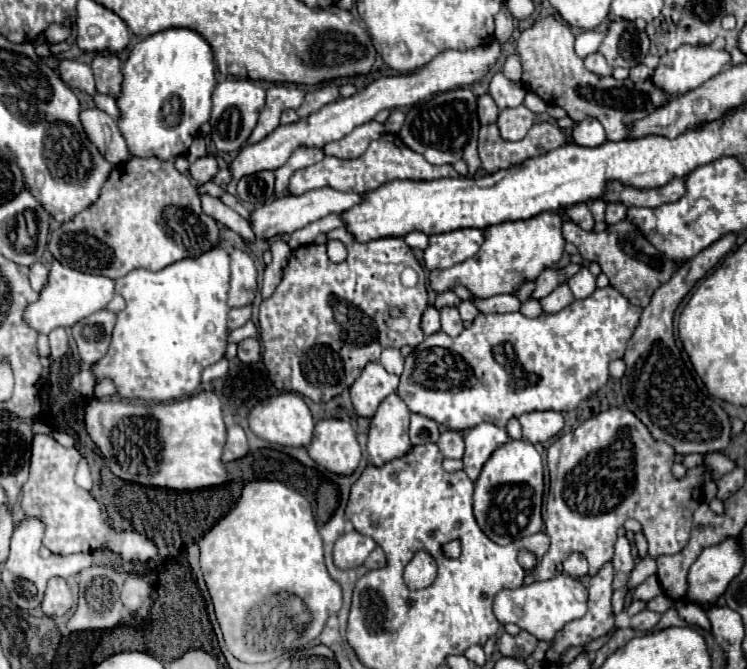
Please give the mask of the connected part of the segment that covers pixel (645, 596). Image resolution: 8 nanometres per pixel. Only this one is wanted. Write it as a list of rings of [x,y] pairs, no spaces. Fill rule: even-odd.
[[[647,580],[643,582],[643,584],[639,584],[637,588],[635,588],[635,592],[633,592],[633,598],[637,598],[637,600],[645,600],[645,602],[649,602],[651,598],[655,598],[655,596],[659,596],[663,592],[663,588],[659,586],[659,584],[647,584]]]

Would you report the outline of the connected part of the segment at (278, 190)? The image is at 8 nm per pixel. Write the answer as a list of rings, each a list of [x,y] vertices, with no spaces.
[[[277,170],[275,172],[275,194],[277,196],[283,196],[283,192],[287,190],[287,184],[289,184],[291,174],[293,172],[289,172],[289,170]]]

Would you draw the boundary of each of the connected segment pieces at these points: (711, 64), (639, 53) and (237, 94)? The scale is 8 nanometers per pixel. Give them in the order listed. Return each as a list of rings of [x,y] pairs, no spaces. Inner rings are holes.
[[[681,46],[677,50],[661,56],[659,66],[655,68],[655,74],[651,80],[657,88],[667,92],[669,96],[679,96],[679,94],[699,88],[703,82],[707,82],[709,78],[719,74],[721,68],[725,68],[727,64],[731,64],[731,56],[725,50],[713,50],[709,46]]]
[[[615,20],[609,24],[605,40],[599,48],[605,60],[617,68],[633,68],[643,62],[649,52],[649,38],[645,32],[637,30],[637,26],[629,20]]]
[[[225,80],[219,82],[213,92],[211,110],[211,138],[221,152],[237,152],[245,146],[249,134],[253,132],[257,118],[265,106],[265,90],[251,80]]]

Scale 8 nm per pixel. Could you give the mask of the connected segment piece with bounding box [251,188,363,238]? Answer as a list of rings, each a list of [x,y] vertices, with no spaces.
[[[317,188],[317,190],[309,190],[301,196],[283,196],[283,198],[277,198],[273,200],[271,204],[267,206],[261,206],[259,210],[253,210],[251,214],[251,228],[255,232],[257,238],[275,238],[275,236],[281,236],[281,234],[291,234],[311,222],[317,222],[321,218],[325,218],[327,214],[331,212],[345,212],[349,208],[353,208],[355,204],[359,204],[363,200],[361,194],[357,192],[339,192],[335,188]]]

